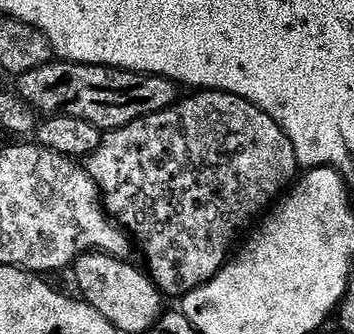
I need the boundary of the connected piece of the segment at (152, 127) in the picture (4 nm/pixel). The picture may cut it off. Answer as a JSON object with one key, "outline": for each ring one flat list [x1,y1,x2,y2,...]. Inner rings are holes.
{"outline":[[199,89,188,95,191,95,188,99,187,96,180,98,179,102,161,113,146,115,144,119,133,121,121,129,106,132,102,136,100,144,97,145,96,151,85,159,87,172,91,174,91,180,99,187,103,208,124,231,133,236,138,250,139,247,143,250,143,259,147,262,145,267,151,280,158,285,159,290,167,297,171,297,171,295,182,297,188,295,193,289,200,287,202,283,210,283,214,275,228,263,228,256,232,254,231,246,234,245,235,238,247,226,250,228,296,182,301,171,297,161,297,153,293,149,293,141,289,141,289,137,281,129,281,125,277,125,277,121,273,121,273,117,269,117,269,113,257,109,257,105,253,105,249,100,237,97,228,91,204,91]]}

